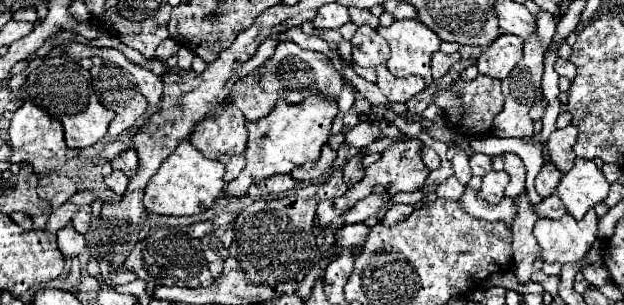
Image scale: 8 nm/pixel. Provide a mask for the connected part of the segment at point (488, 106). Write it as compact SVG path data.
M477 75L469 83L455 83L445 91L439 91L435 95L435 103L439 107L445 107L447 119L457 131L465 131L469 137L487 133L491 129L491 123L495 115L503 109L503 95L501 95L501 81L487 77L487 75Z

